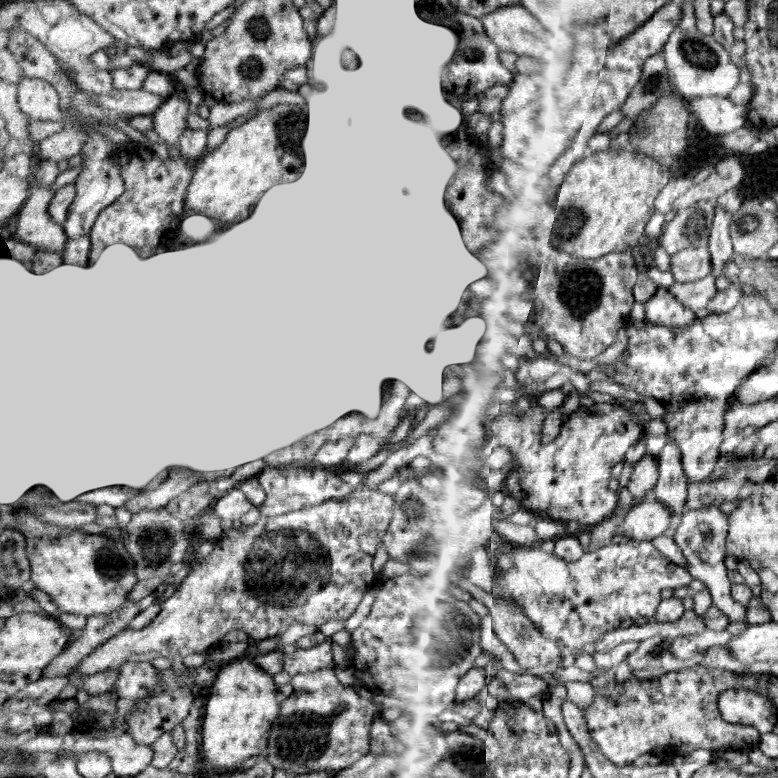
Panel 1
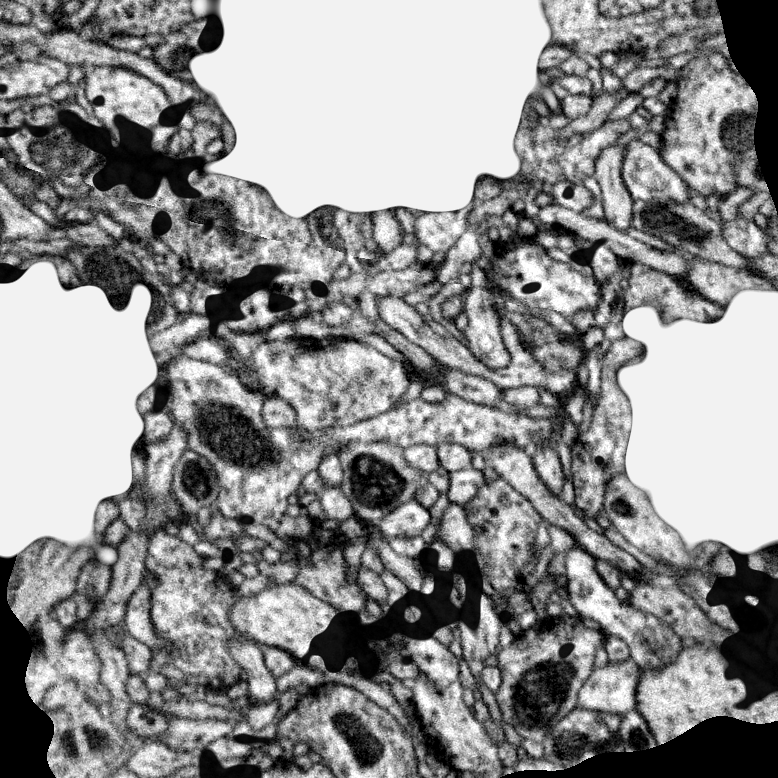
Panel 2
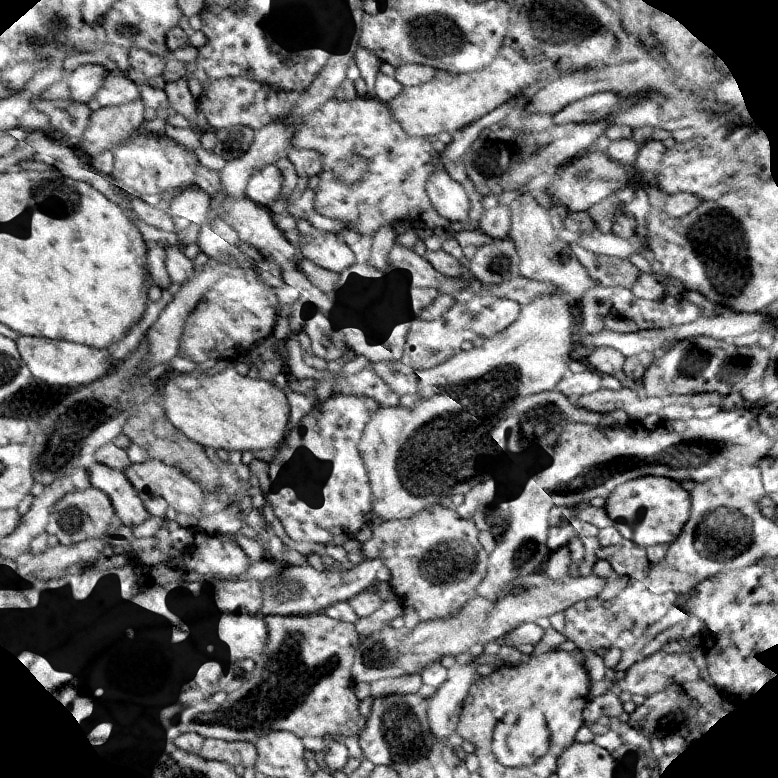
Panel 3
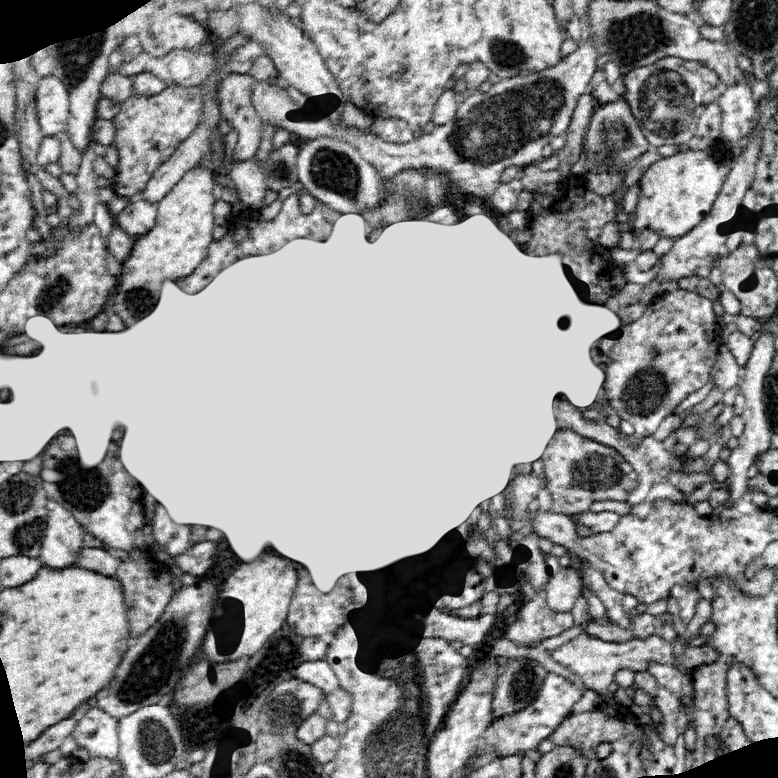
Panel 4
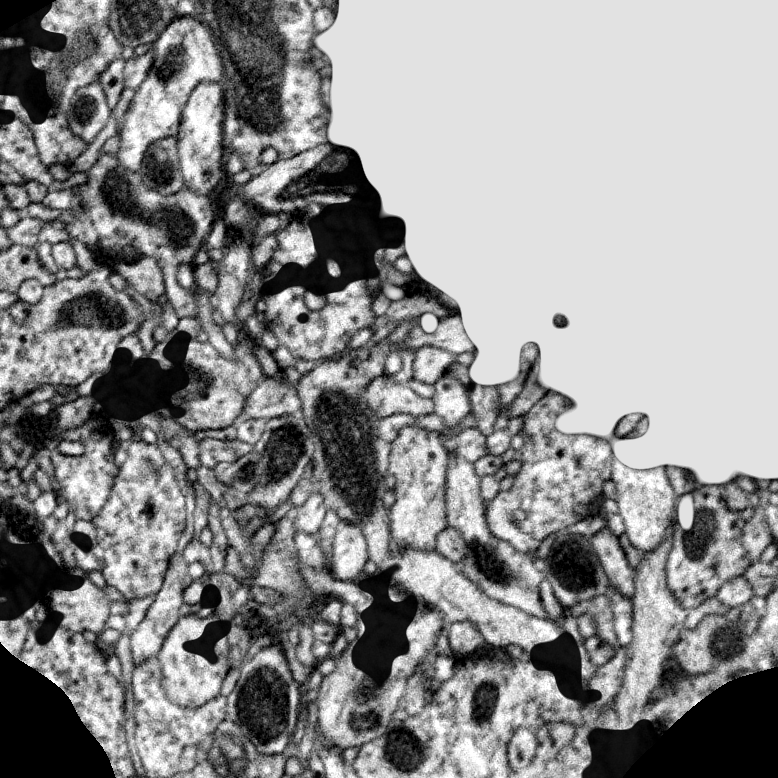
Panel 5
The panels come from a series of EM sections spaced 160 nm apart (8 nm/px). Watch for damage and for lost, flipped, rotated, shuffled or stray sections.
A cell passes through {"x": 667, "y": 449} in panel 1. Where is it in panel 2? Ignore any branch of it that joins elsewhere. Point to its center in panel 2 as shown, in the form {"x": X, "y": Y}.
{"x": 617, "y": 206}

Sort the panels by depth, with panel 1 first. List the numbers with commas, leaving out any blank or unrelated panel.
1, 2, 4, 5, 3

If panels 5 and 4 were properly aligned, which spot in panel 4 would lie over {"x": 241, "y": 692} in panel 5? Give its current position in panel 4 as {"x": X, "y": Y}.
{"x": 631, "y": 155}

